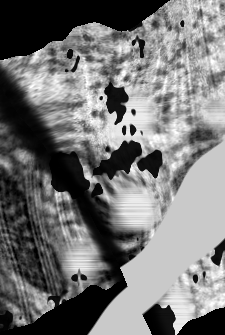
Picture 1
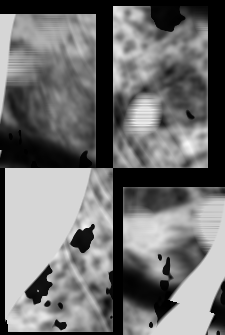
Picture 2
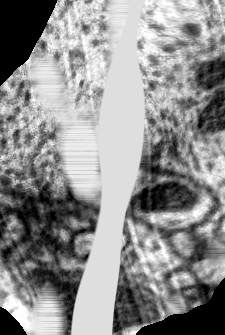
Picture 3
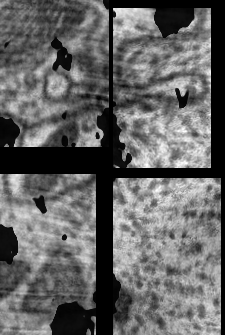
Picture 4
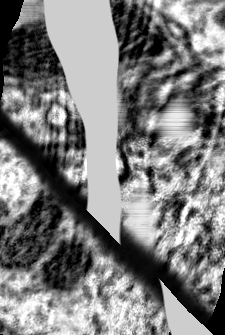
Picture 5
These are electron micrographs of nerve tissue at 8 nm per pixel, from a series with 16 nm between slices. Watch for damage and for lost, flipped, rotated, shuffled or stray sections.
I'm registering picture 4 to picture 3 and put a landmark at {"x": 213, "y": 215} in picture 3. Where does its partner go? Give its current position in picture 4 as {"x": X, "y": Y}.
{"x": 1, "y": 186}

